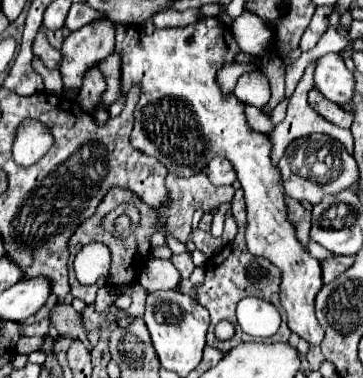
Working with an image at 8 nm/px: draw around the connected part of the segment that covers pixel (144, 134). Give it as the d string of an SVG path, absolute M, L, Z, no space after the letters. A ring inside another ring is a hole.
M200 17L188 27L156 29L152 35L146 35L140 25L114 23L114 27L114 53L122 59L122 97L110 105L110 117L122 113L128 89L140 85L136 123L130 135L134 149L156 157L178 177L198 173L212 155L226 157L232 163L246 197L246 247L252 255L270 259L282 271L280 303L288 315L290 331L310 345L320 345L324 331L314 315L314 299L322 289L320 261L302 249L294 225L286 219L282 177L278 167L270 163L272 145L268 135L252 131L244 119L244 103L234 95L222 97L216 83L216 69L232 63L240 51L230 29L216 17Z

